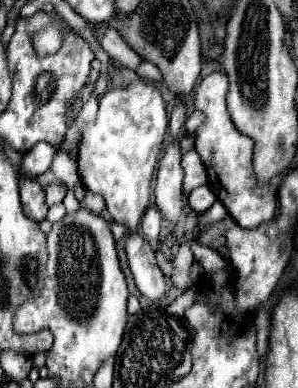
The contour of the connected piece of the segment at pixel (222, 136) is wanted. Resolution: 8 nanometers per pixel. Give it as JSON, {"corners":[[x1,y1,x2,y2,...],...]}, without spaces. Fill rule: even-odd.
{"corners":[[211,73,207,75,197,93,195,93,195,109,205,115,203,125,195,133,195,149,201,155,203,165,215,173,215,179,219,181,215,185,217,199,225,205,229,215,235,219,235,223,243,229,255,229,261,223,267,223,275,215,275,183,267,183,263,187,257,187,257,181,253,177,253,141,249,137,239,135,235,131,233,121,227,113,225,97,227,97,227,75,225,73]]}

